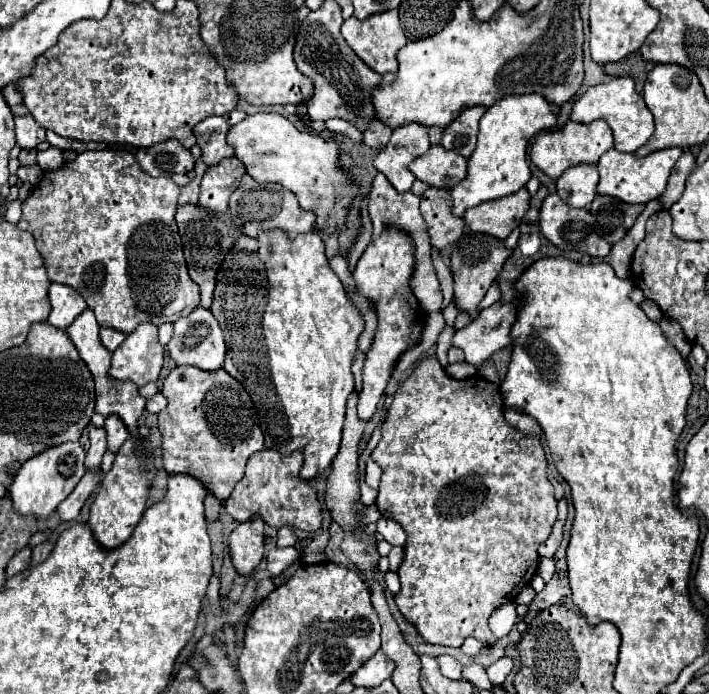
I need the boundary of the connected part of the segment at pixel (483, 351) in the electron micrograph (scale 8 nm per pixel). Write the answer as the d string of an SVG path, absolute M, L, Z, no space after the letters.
M515 303L485 309L479 317L465 329L453 335L453 347L463 349L465 361L473 365L479 373L481 365L501 347L509 345L509 329L515 321Z

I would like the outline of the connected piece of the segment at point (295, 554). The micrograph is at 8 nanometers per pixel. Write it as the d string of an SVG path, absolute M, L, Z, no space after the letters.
M273 547L265 559L267 559L267 571L271 573L271 577L279 577L287 567L301 563L301 553L295 547L285 547L285 549Z

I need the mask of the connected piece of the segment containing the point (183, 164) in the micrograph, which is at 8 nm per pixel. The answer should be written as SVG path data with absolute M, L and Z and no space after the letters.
M175 139L137 149L135 161L151 177L171 177L175 173L187 173L195 163L191 153L183 149Z

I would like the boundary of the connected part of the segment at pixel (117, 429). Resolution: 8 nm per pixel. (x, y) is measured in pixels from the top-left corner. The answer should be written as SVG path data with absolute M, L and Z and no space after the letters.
M109 415L105 419L105 431L107 431L107 447L111 451L119 451L125 439L129 439L129 431L117 415Z

